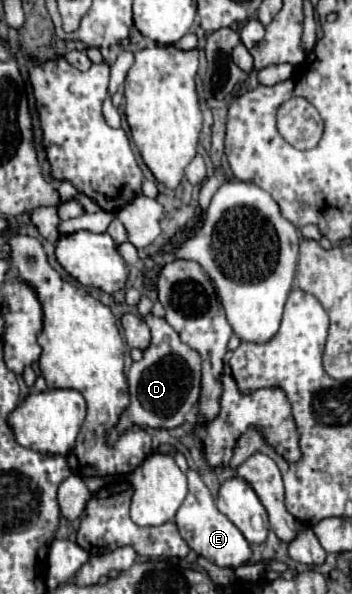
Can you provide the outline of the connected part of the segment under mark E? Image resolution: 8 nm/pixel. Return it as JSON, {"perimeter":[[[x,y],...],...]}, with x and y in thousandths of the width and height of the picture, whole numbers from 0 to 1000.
{"perimeter":[[[531,791],[531,805],[537,805],[537,832],[526,838],[526,845],[514,848],[497,882],[509,889],[514,906],[526,906],[526,912],[565,933],[582,936],[588,943],[599,943],[616,953],[645,953],[645,956],[673,956],[696,946],[707,946],[707,939],[719,936],[713,916],[702,916],[696,902],[679,896],[679,889],[616,859],[611,842],[594,832],[594,822],[577,815],[571,801],[554,791]]]}

